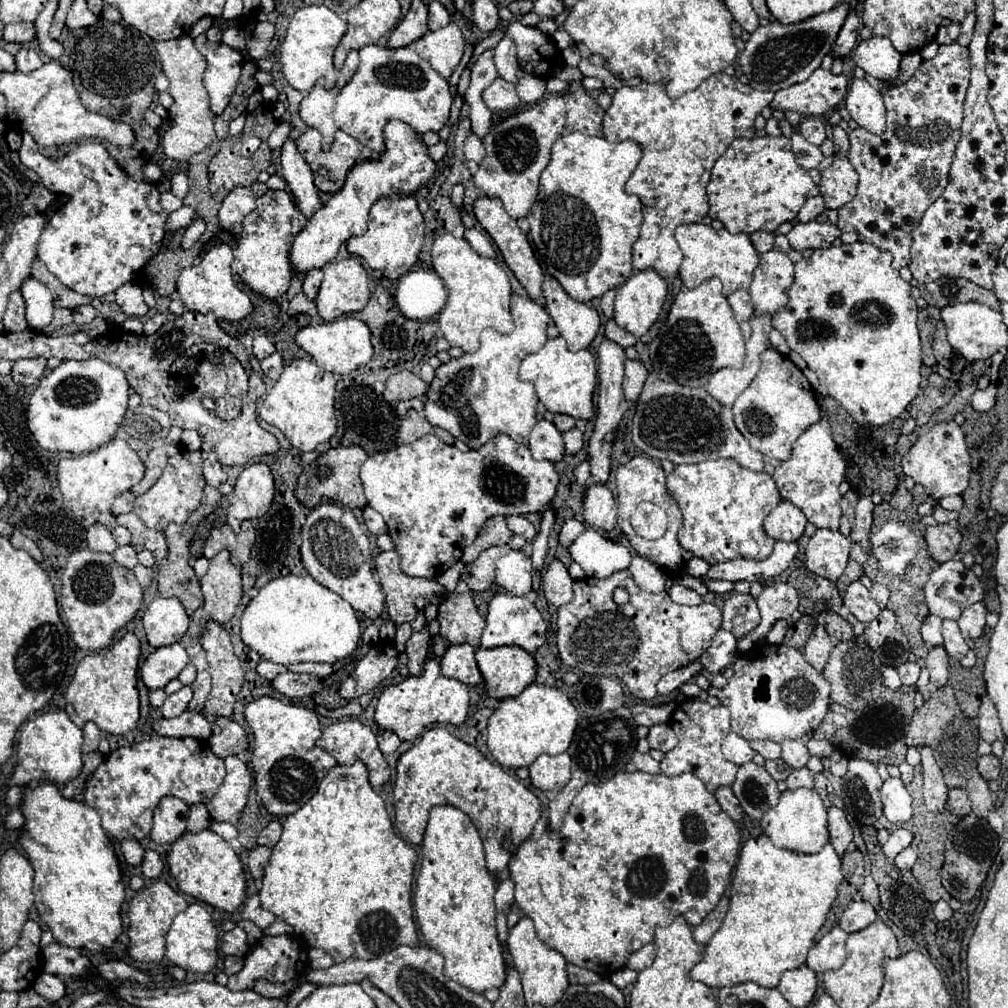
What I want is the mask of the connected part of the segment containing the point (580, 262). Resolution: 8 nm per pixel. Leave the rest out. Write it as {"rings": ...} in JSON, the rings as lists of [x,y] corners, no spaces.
{"rings":[[[570,133],[552,145],[552,159],[540,177],[538,201],[528,213],[530,237],[538,259],[548,275],[556,277],[572,299],[592,301],[608,289],[620,287],[632,275],[632,243],[638,239],[642,223],[642,203],[624,191],[626,181],[636,171],[642,151],[634,141],[610,143],[602,137]]]}

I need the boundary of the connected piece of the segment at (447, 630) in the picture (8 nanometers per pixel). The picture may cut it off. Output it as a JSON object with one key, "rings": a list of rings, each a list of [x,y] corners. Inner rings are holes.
{"rings":[[[460,581],[454,593],[444,603],[440,603],[438,623],[440,635],[448,639],[452,645],[462,643],[470,643],[474,647],[480,645],[480,637],[486,623],[478,615],[470,589],[464,581]]]}

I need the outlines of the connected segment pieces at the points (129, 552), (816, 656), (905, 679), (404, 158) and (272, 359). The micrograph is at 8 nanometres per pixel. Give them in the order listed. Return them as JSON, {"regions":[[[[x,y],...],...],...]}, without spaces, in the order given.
{"regions":[[[[130,545],[118,547],[118,549],[114,551],[114,559],[116,559],[120,565],[128,567],[128,569],[132,569],[132,567],[138,563],[138,561],[136,561],[136,551],[134,551]]],[[[816,625],[814,633],[810,635],[806,647],[804,647],[804,655],[808,659],[808,663],[818,671],[822,673],[824,665],[828,663],[828,657],[830,657],[830,651],[834,647],[834,639],[824,631],[822,625]]],[[[904,663],[904,665],[898,667],[898,673],[900,673],[900,677],[902,677],[902,683],[912,687],[912,685],[918,681],[920,667],[918,667],[918,663]]],[[[398,121],[388,123],[384,137],[386,137],[386,153],[374,157],[372,163],[370,161],[358,163],[350,171],[344,187],[336,195],[332,195],[330,201],[324,207],[320,207],[310,217],[306,227],[294,237],[292,247],[288,251],[290,269],[294,275],[306,275],[312,269],[324,267],[324,263],[330,263],[336,257],[344,241],[348,241],[354,235],[364,235],[368,225],[368,211],[376,199],[394,193],[411,194],[412,191],[425,187],[428,179],[435,174],[436,163],[428,157],[422,139],[414,135],[410,127]]],[[[272,353],[270,357],[266,357],[266,359],[262,359],[260,361],[260,367],[262,367],[262,371],[264,371],[264,375],[266,377],[270,377],[272,381],[276,381],[278,377],[280,377],[280,373],[282,373],[282,357],[280,357],[280,353]]]]}

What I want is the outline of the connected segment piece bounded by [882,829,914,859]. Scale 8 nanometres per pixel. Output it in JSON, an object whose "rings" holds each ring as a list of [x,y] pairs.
{"rings":[[[896,829],[892,835],[890,835],[890,839],[886,841],[886,845],[882,847],[884,849],[884,853],[886,853],[886,857],[890,857],[890,859],[894,859],[902,849],[906,849],[910,843],[912,843],[912,833],[908,831],[908,829]]]}

